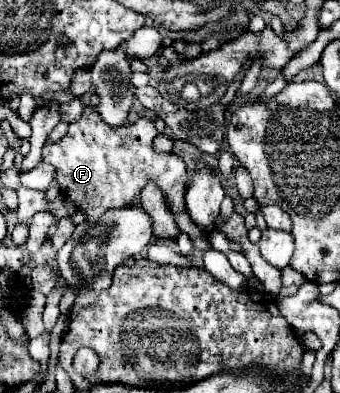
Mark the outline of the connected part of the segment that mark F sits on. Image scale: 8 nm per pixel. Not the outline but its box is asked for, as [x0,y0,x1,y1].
[42,107,186,221]

